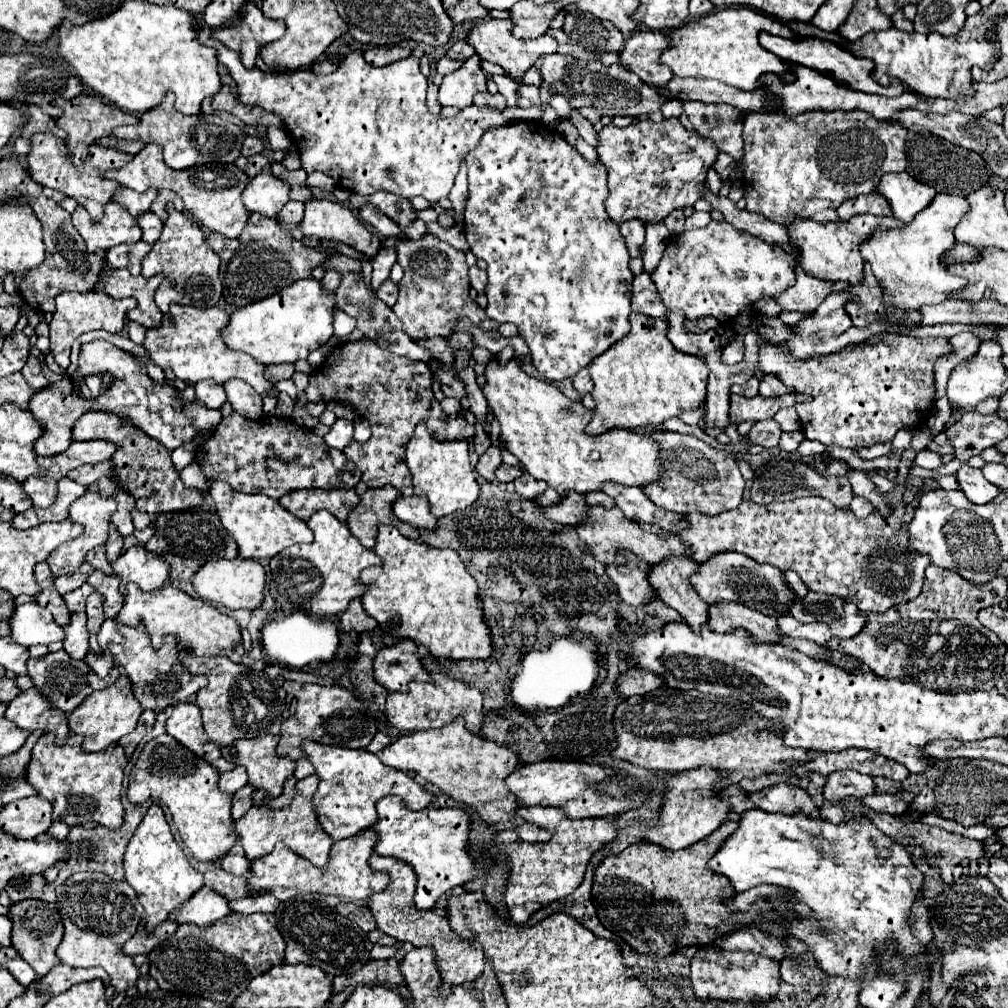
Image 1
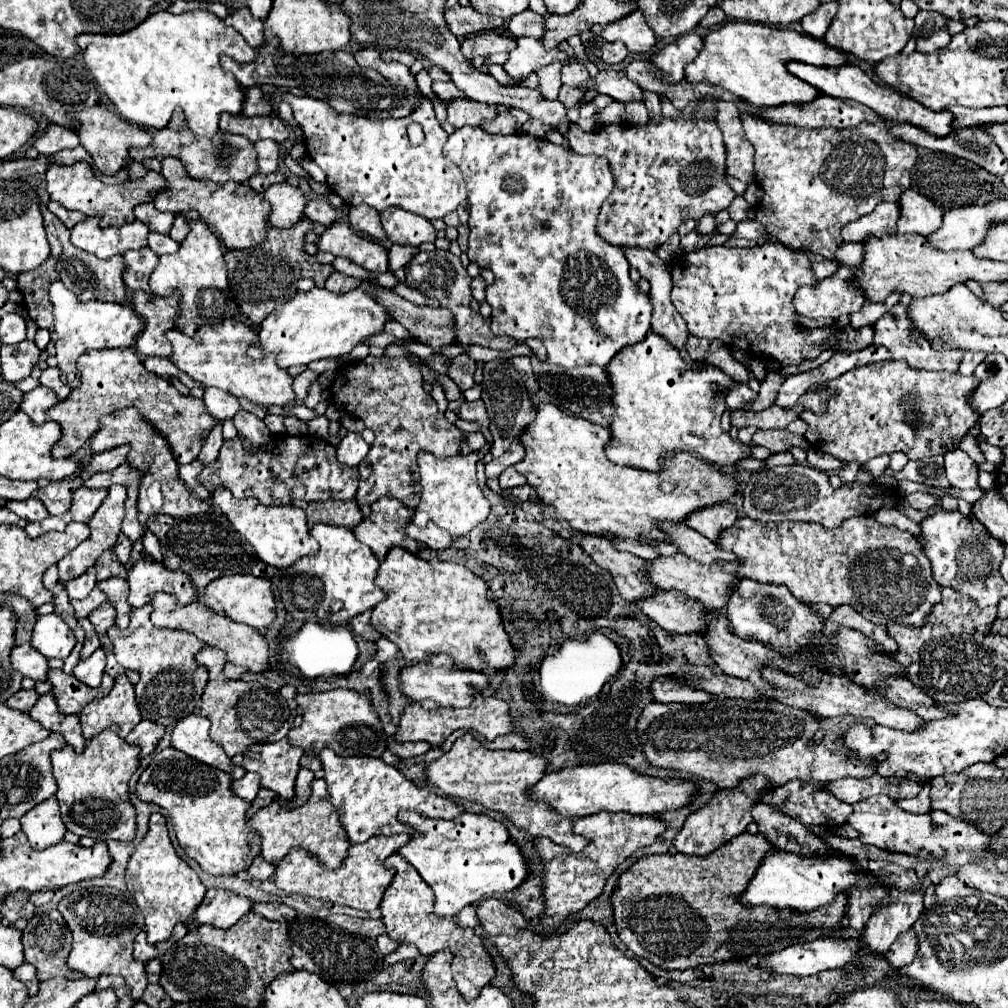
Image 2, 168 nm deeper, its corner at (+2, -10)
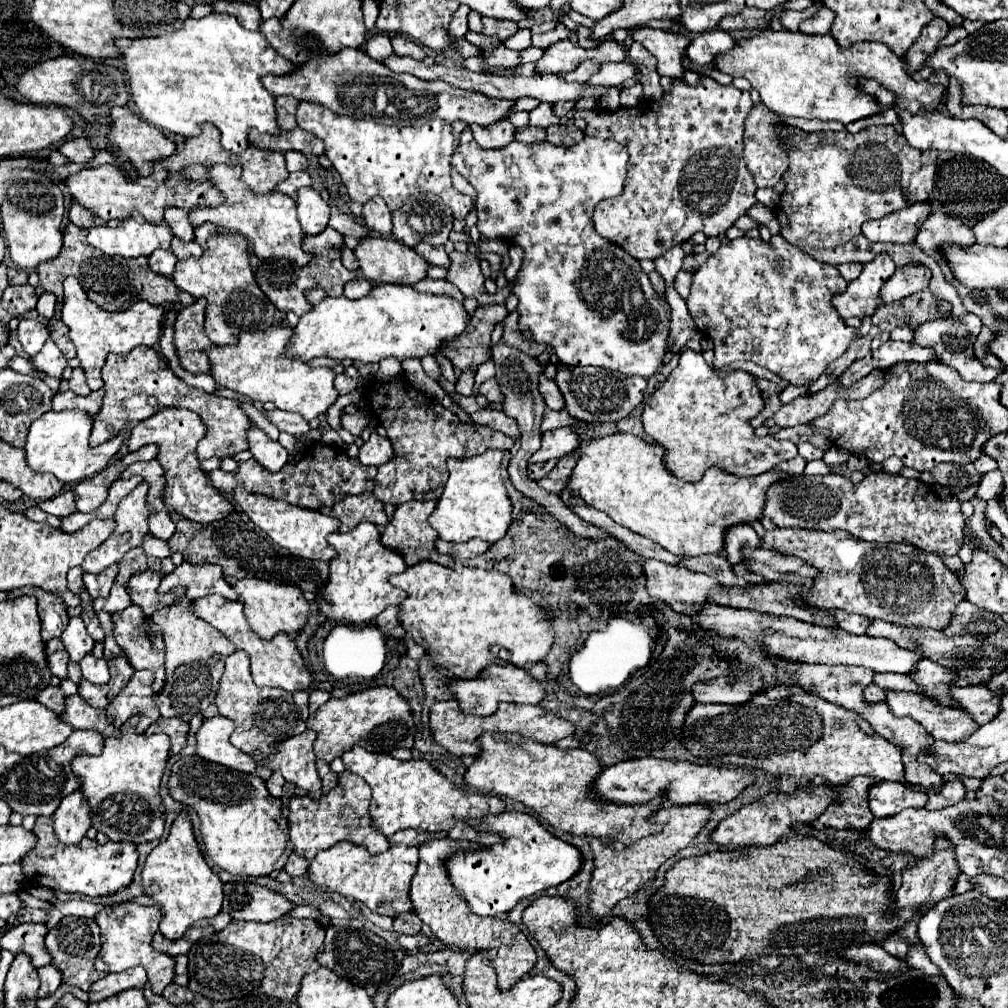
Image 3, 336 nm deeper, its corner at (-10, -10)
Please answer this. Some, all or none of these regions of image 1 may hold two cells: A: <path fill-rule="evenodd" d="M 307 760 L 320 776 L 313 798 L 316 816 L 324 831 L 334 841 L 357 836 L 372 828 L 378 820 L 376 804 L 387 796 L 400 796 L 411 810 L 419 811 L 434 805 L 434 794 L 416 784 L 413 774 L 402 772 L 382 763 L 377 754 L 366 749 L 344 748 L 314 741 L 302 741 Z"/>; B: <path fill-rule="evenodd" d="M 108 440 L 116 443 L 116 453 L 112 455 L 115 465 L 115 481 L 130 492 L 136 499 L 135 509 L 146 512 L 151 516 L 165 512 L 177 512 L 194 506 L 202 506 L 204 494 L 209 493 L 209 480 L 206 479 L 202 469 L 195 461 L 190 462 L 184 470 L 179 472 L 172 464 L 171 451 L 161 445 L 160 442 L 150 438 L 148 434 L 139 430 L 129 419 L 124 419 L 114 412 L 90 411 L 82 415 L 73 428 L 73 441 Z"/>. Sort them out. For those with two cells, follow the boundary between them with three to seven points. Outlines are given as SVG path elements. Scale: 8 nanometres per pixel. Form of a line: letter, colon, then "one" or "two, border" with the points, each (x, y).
A: one
B: two, border (180, 472), (179, 477), (184, 483), (199, 489), (203, 494)

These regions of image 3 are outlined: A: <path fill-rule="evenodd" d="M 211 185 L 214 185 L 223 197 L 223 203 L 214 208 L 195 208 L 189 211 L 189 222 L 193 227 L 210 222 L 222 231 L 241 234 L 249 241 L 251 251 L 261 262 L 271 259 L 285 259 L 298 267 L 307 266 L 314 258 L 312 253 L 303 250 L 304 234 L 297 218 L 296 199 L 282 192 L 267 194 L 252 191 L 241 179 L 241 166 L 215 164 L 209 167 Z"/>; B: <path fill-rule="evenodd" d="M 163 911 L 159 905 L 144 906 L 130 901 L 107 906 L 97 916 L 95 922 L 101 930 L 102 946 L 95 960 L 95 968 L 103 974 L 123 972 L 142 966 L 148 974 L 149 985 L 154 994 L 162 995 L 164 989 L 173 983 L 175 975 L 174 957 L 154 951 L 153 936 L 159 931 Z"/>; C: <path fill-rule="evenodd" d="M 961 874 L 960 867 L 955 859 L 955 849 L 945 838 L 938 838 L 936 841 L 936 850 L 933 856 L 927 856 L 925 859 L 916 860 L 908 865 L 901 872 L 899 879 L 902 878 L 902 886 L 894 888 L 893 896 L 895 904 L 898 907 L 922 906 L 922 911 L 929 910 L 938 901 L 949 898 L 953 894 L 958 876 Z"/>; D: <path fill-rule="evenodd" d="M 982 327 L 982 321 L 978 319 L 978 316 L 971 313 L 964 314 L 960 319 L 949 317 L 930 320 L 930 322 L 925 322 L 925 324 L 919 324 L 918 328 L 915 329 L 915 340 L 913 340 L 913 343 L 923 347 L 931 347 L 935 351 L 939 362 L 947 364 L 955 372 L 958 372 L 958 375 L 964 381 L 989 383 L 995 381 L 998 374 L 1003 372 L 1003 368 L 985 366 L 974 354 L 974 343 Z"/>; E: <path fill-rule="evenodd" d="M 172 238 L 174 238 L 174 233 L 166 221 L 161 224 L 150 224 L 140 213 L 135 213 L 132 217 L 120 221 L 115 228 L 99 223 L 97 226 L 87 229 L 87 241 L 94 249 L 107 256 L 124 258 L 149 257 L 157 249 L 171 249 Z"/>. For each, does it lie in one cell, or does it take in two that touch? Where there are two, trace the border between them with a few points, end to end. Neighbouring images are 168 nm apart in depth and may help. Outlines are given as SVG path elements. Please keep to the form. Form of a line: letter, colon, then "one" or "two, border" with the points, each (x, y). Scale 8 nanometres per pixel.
A: one
B: one
C: one
D: one
E: one

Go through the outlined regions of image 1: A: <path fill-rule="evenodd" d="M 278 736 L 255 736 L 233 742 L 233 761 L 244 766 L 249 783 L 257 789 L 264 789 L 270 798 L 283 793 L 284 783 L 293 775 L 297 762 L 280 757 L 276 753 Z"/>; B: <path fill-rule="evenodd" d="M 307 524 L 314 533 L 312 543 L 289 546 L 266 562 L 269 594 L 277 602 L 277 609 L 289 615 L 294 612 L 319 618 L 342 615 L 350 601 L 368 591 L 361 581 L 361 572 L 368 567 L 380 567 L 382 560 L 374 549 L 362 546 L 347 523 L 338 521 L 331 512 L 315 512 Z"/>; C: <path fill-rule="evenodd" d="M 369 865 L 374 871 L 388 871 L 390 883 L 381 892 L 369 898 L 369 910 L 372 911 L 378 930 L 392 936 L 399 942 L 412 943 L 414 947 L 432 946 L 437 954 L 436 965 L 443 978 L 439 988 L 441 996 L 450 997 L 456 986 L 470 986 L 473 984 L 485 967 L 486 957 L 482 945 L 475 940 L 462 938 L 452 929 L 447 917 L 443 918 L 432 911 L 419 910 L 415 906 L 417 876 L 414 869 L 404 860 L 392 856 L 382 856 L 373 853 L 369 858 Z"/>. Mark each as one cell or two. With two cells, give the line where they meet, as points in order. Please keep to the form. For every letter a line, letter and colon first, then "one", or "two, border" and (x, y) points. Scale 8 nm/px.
A: one
B: one
C: one

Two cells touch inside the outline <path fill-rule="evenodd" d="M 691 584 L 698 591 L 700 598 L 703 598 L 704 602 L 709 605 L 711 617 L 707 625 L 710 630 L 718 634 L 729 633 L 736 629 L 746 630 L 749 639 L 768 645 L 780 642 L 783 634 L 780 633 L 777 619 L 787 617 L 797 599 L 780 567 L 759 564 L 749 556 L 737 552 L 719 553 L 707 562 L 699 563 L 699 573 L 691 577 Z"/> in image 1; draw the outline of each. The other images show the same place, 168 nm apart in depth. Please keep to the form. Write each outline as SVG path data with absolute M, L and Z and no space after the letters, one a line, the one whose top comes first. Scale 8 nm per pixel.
M737 552L719 553L707 562L699 563L699 573L691 577L691 584L708 605L743 605L774 619L787 617L797 599L780 567L759 564L749 556Z
M721 604L709 605L711 617L707 622L708 628L718 634L729 633L736 629L746 630L749 639L757 643L774 645L780 642L782 635L777 619L765 616L757 610L743 605Z

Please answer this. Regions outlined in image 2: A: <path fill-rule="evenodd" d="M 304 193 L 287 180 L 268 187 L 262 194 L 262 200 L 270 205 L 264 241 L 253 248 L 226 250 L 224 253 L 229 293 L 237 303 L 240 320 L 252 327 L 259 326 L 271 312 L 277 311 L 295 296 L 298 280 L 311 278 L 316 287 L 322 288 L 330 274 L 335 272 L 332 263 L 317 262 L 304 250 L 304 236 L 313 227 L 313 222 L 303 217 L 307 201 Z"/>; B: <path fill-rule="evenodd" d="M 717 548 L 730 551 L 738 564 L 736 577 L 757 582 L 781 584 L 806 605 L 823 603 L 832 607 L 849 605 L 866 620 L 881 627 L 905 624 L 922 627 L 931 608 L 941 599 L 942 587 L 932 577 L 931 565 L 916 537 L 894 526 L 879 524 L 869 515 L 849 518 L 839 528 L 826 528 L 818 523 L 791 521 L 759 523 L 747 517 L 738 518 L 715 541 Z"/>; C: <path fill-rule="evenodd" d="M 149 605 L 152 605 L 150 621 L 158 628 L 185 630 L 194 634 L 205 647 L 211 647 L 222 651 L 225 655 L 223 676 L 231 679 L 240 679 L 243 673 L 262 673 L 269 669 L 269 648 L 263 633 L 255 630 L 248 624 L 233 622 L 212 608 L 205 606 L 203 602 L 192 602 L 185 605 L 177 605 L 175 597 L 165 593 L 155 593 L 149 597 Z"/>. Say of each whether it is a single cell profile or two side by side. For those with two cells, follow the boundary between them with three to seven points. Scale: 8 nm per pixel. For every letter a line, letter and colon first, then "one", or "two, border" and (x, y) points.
A: two, border (303, 217), (290, 227), (268, 226)
B: one
C: one

